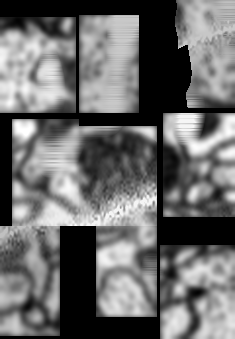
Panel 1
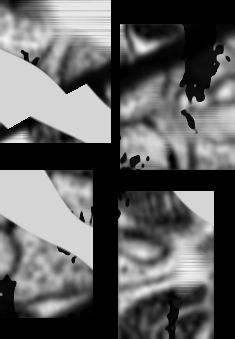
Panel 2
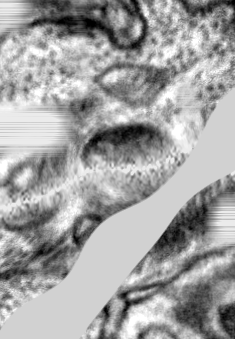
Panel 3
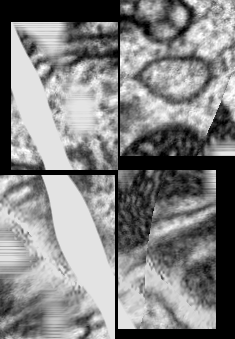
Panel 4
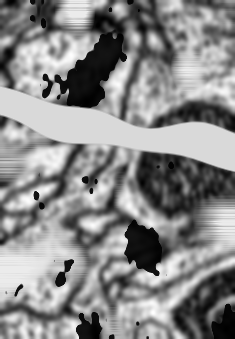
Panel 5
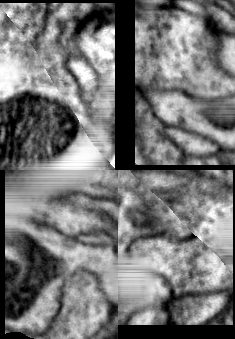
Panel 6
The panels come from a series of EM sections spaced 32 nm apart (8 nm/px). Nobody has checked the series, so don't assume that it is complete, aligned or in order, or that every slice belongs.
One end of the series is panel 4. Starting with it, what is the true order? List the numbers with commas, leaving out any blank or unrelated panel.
4, 3, 1, 6, 5, 2

